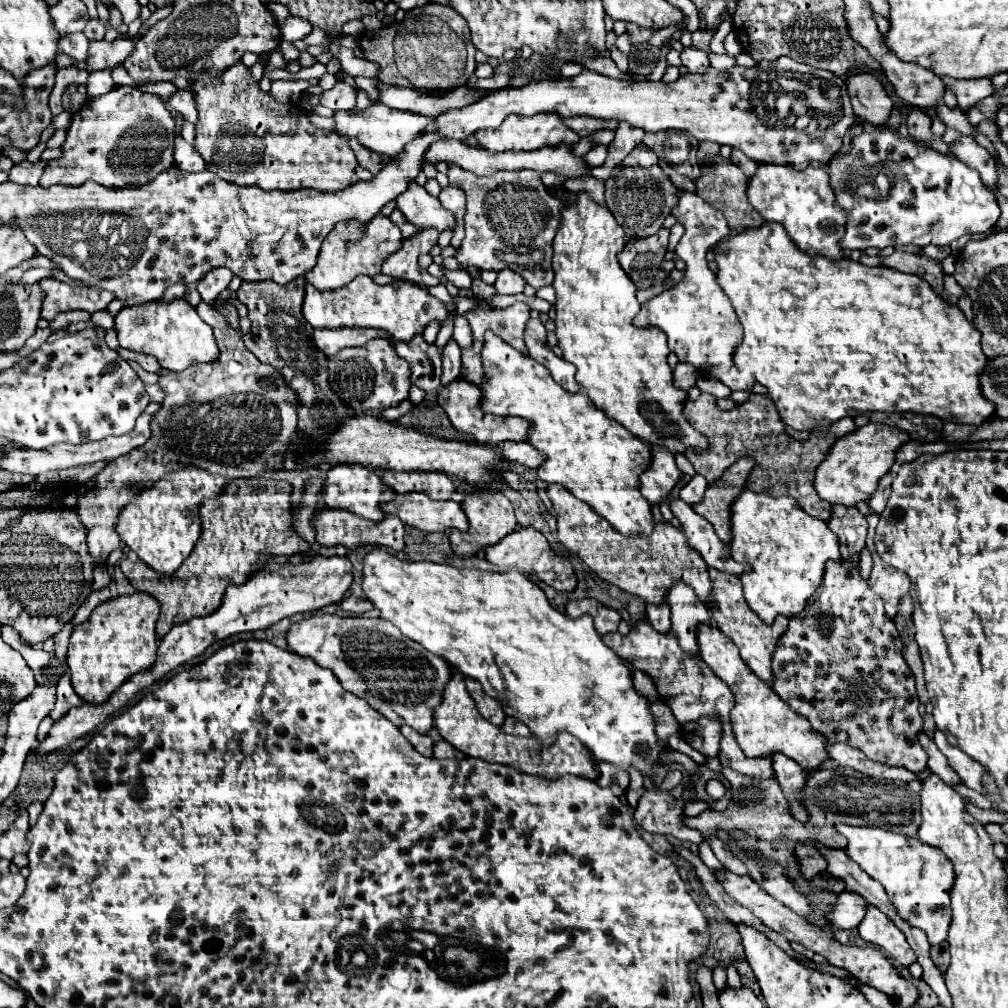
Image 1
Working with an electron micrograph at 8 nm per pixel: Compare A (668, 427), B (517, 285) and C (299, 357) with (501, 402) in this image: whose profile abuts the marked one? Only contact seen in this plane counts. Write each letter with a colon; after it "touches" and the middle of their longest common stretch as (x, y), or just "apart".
A: touches (615, 419)
B: apart
C: apart

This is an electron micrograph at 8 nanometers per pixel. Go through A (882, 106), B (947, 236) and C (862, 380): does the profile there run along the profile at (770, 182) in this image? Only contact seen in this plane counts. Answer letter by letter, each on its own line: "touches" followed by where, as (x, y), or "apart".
A: apart
B: touches (838, 207)
C: touches (799, 247)

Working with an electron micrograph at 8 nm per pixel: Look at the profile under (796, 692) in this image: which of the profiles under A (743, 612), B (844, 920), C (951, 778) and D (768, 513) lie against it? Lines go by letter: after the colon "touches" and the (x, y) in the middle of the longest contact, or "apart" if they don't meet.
A: touches (774, 650)
B: apart
C: touches (922, 747)
D: touches (818, 586)

